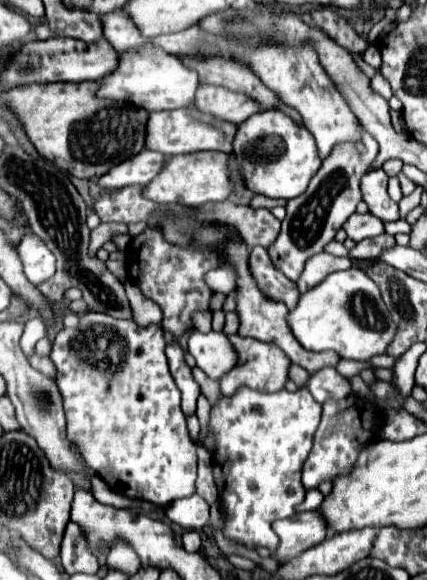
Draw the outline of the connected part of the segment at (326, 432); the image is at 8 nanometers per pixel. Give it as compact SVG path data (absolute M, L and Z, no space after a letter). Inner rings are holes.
M353 393L345 399L325 401L323 403L323 419L313 435L313 447L309 451L309 457L303 465L303 487L313 489L319 487L323 481L333 483L341 475L349 475L355 469L359 453L373 441L375 429L383 427L387 423L385 407L379 403L371 403L369 399L355 397Z

